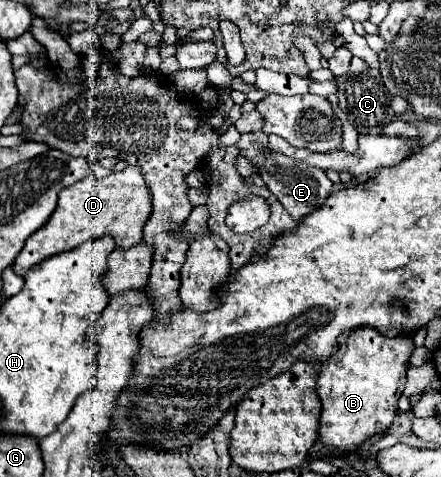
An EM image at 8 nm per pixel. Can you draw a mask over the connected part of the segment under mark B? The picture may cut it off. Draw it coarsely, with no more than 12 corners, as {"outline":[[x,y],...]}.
{"outline":[[413,333],[339,337],[321,365],[319,439],[355,453],[397,415]]}

